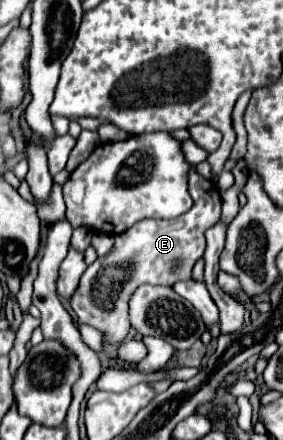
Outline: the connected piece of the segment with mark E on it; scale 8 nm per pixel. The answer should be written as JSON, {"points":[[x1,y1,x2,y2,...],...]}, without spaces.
{"points":[[189,174,189,194,193,198,191,210,171,220,143,220,131,230,115,236,115,246,109,254,97,258,87,266,79,288,71,296,71,306,79,322,85,322,103,332,105,344,120,345,131,328,129,324,129,298,133,290,141,284,163,284,173,286,173,282,191,278,193,264,203,256,205,250,205,230,211,228,221,218,221,196,217,186,195,174]]}

